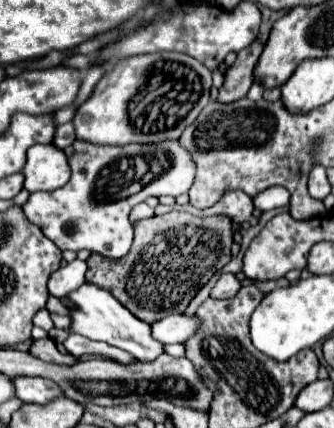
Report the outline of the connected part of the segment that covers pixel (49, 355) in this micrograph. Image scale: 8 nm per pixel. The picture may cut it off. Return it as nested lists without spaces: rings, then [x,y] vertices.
[[[40,339],[40,341],[34,341],[30,353],[34,353],[38,359],[46,361],[46,363],[58,363],[58,365],[76,365],[78,359],[72,357],[72,355],[64,355],[56,349],[56,343],[50,341],[50,339]]]

